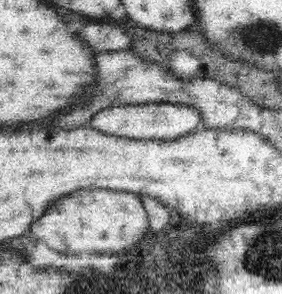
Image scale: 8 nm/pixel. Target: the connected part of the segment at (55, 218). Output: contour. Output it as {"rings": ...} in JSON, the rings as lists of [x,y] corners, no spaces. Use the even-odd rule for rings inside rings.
{"rings":[[[89,190],[64,196],[30,228],[36,240],[44,240],[62,254],[72,252],[122,252],[147,238],[150,218],[140,195],[124,191]]]}

